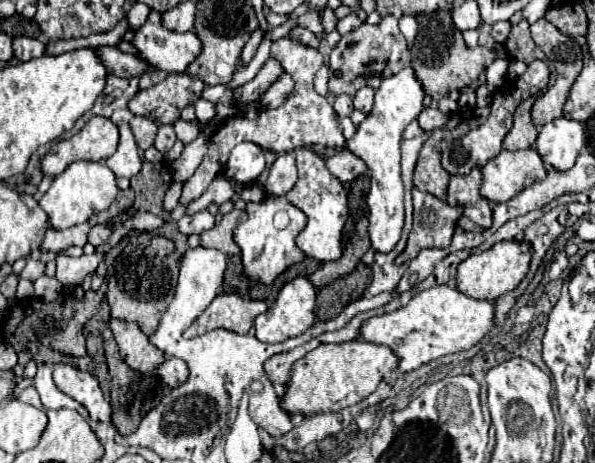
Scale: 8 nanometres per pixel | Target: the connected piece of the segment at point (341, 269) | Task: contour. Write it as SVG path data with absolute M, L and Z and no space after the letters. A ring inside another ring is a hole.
M360 219L358 225L356 225L356 231L354 231L354 237L362 237L362 241L354 241L354 247L348 243L342 257L338 261L330 261L330 263L324 263L316 273L312 273L310 281L316 285L316 287L322 287L322 285L328 285L330 281L334 279L340 279L340 277L346 277L350 275L358 261L362 259L362 255L370 249L370 239L368 239L368 221L366 219Z

